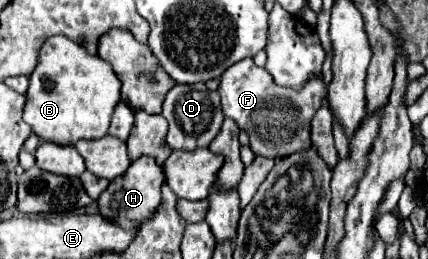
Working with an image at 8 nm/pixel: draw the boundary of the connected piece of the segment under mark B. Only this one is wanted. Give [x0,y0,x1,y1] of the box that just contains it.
[24,34,120,146]

